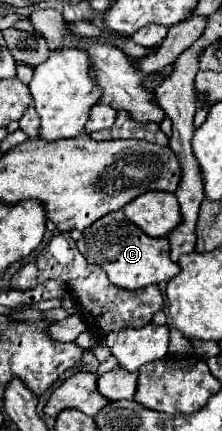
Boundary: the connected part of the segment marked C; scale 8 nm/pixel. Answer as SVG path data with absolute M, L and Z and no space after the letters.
M122 211L108 213L92 223L84 231L84 237L78 241L78 249L86 257L86 261L100 265L106 271L108 279L122 289L142 289L146 285L166 283L176 273L180 273L180 267L170 261L168 239L146 235L132 221L128 221Z

